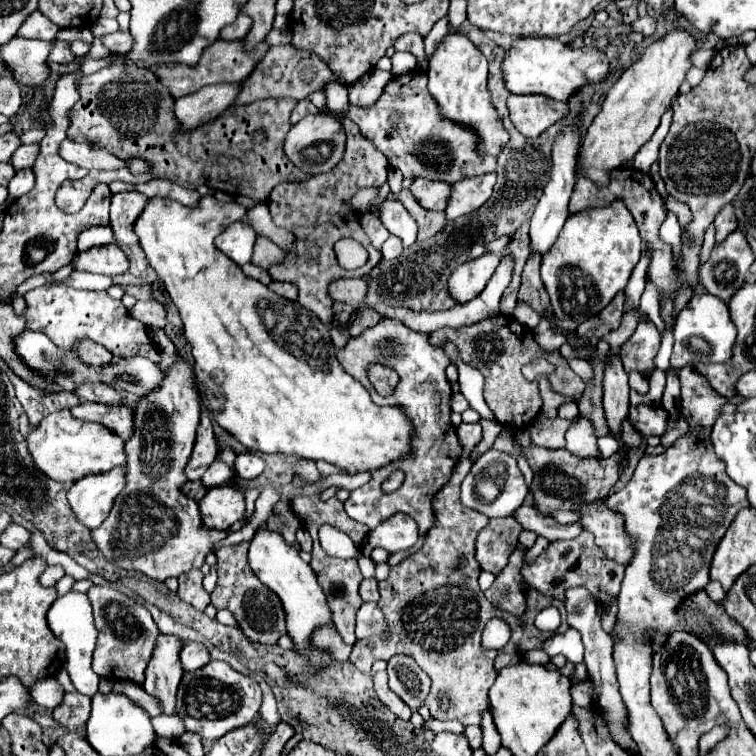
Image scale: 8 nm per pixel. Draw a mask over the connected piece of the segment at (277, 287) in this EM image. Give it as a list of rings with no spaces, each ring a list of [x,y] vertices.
[[[271,281],[271,283],[269,283],[269,289],[275,291],[277,295],[285,297],[285,299],[291,299],[291,301],[297,299],[297,287],[291,285],[291,283],[277,283],[277,281]]]

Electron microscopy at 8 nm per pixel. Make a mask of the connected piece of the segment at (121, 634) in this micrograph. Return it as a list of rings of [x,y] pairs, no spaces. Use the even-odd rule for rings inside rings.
[[[91,587],[87,591],[87,597],[93,605],[93,617],[99,629],[97,649],[93,651],[93,671],[99,677],[115,681],[133,681],[141,685],[145,679],[143,671],[155,647],[155,637],[159,635],[159,629],[153,623],[149,611],[141,603],[137,603],[137,599],[113,587]]]

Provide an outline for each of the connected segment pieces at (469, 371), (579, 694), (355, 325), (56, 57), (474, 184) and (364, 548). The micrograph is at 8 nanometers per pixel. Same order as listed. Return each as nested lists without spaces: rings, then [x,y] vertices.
[[[445,341],[443,351],[451,359],[451,363],[459,369],[459,387],[461,387],[463,397],[469,401],[469,407],[475,409],[481,415],[481,419],[495,421],[493,413],[489,411],[489,407],[483,401],[483,375],[479,371],[475,371],[473,367],[463,363],[463,359],[459,357],[459,353],[451,341]]]
[[[589,681],[573,685],[571,687],[571,697],[573,697],[575,705],[591,705],[591,701],[593,701],[593,685]]]
[[[371,308],[359,311],[352,324],[348,327],[350,336],[356,337],[360,335],[367,328],[375,326],[380,319],[379,313]]]
[[[55,41],[55,43],[53,43],[53,49],[51,49],[51,53],[49,53],[47,59],[49,59],[51,63],[69,63],[69,61],[73,61],[75,57],[73,57],[67,41]]]
[[[485,173],[479,177],[465,177],[453,185],[449,205],[445,209],[447,219],[455,219],[459,215],[471,213],[479,209],[493,193],[493,185],[497,181],[497,173]]]
[[[397,513],[369,531],[361,543],[361,553],[371,555],[375,547],[383,547],[389,553],[405,551],[417,543],[417,537],[417,523],[409,515]]]

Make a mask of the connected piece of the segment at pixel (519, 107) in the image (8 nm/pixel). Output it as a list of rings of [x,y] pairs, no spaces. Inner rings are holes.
[[[509,95],[507,107],[511,113],[511,121],[515,123],[517,131],[525,137],[535,139],[545,129],[561,121],[569,115],[569,105],[561,101],[551,101],[549,97],[515,97]]]

